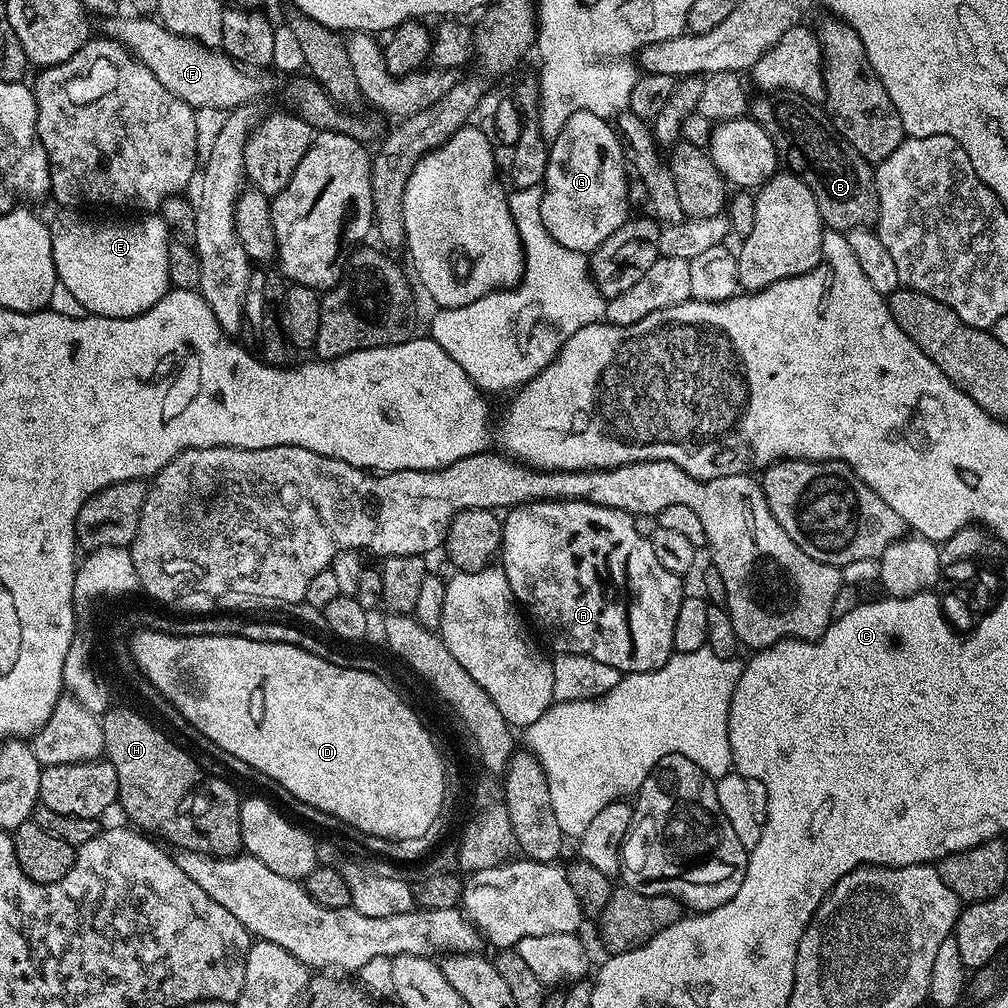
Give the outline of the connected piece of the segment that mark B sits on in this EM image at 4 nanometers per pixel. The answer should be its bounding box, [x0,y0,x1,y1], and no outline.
[778,92,880,234]

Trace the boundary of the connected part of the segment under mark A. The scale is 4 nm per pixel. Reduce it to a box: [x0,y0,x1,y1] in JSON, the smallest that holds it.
[502,500,686,674]

